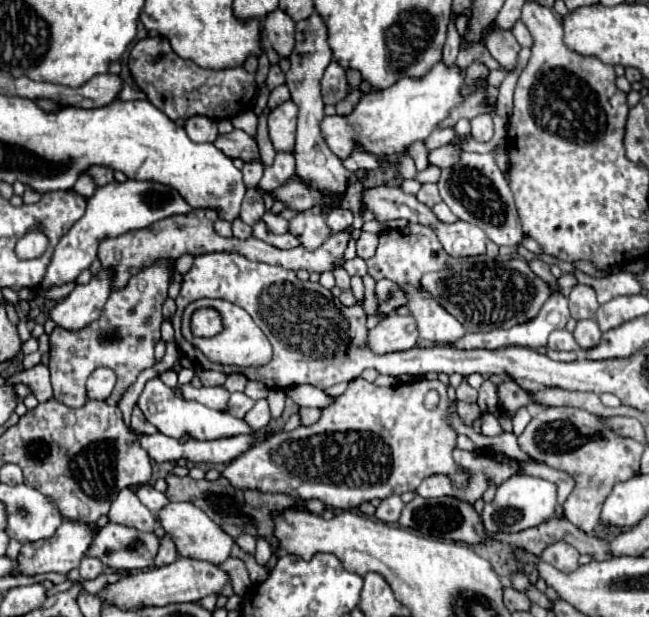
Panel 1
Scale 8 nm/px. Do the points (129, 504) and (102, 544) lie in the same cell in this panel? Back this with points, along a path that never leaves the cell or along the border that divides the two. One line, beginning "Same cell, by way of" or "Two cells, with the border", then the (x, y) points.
Two cells, with the border (110, 522), (118, 523), (119, 525), (126, 525), (127, 527), (133, 527), (133, 529), (137, 529), (137, 531), (142, 531), (145, 533), (154, 533)

